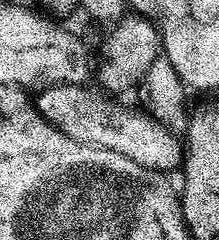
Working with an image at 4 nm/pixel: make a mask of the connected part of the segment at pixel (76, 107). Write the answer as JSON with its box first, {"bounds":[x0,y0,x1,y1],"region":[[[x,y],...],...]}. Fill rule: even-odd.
{"bounds":[35,84,183,171],"region":[[[54,84],[42,88],[42,93],[35,97],[35,107],[59,131],[86,145],[98,145],[119,155],[127,155],[135,163],[151,169],[170,171],[182,164],[183,145],[179,137],[153,120],[147,112],[109,109],[105,101],[89,101],[83,89],[80,84]]]}

